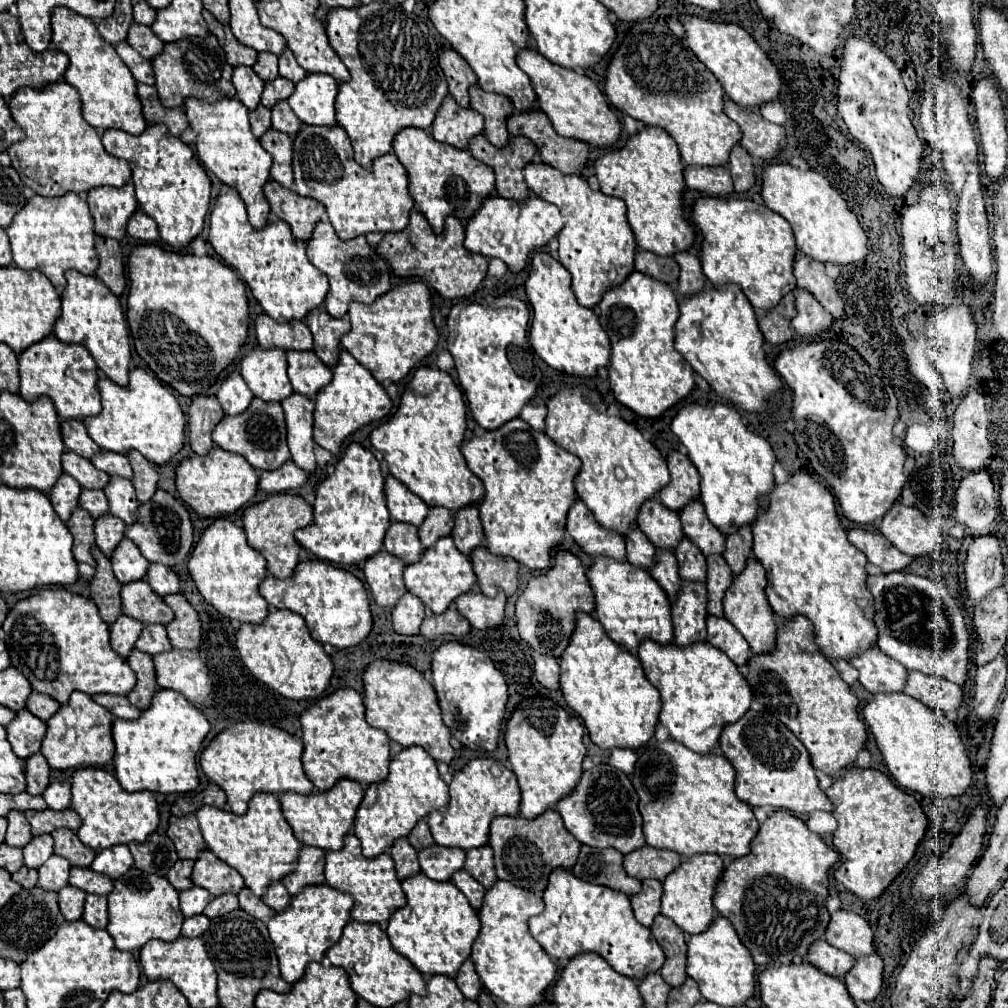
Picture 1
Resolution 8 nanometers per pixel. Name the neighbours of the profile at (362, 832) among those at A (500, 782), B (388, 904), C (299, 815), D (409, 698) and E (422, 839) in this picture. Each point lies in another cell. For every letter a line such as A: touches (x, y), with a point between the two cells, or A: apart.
A: touches (443, 806)
B: touches (361, 847)
C: touches (357, 808)
D: touches (424, 750)
E: touches (415, 826)

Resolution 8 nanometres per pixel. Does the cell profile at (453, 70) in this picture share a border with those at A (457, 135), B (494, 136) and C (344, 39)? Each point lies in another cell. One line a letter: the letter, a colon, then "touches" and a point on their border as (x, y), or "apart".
A: touches (457, 102)
B: touches (469, 94)
C: touches (443, 72)

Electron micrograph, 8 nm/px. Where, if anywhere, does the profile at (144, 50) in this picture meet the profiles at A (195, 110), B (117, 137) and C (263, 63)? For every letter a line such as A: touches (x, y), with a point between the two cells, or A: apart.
A: apart
B: apart
C: apart

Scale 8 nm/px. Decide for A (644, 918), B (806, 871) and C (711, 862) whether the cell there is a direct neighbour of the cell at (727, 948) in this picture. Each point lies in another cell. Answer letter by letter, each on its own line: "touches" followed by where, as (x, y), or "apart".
A: apart
B: touches (735, 931)
C: touches (706, 927)

